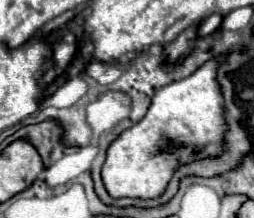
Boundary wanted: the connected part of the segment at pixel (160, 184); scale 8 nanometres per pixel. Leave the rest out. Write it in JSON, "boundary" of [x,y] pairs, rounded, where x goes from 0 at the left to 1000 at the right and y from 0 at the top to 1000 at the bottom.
{"boundary":[[[827,271],[756,344],[638,399],[598,445],[583,518],[441,647],[402,766],[402,821],[441,904],[606,913],[654,867],[693,775],[693,739],[764,739],[874,693],[874,610],[890,601],[890,564],[874,528],[882,463],[850,381],[850,317],[858,271]]]}

